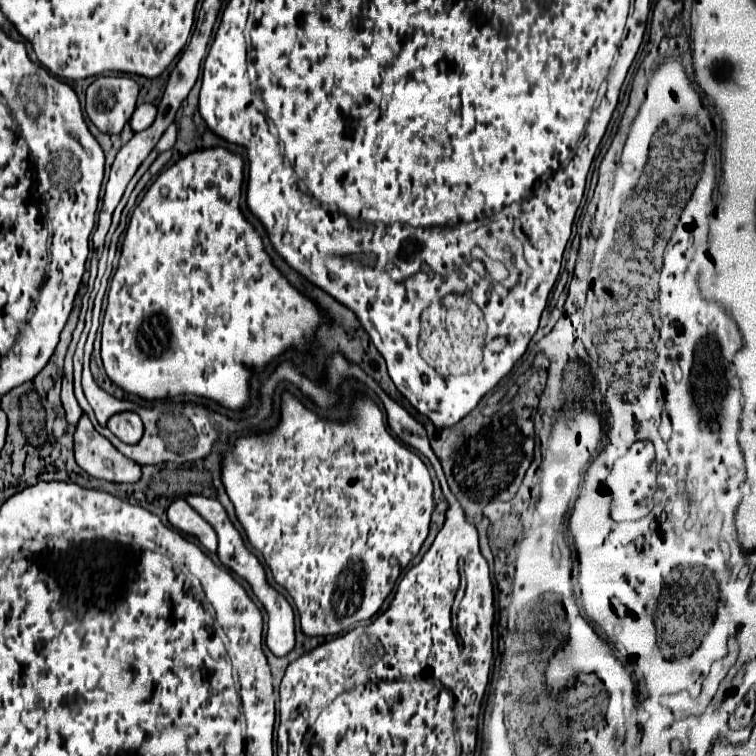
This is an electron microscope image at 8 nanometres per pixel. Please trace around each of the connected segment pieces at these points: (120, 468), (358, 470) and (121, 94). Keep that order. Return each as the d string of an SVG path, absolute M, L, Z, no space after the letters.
M82 413L74 433L76 463L92 477L114 483L136 483L140 479L140 465L124 457L114 445L102 437L88 415Z
M282 393L282 407L280 407L280 411L282 413L281 421L275 428L268 429L261 434L240 437L235 442L234 451L222 454L222 485L224 485L232 505L236 509L236 517L238 517L240 525L244 527L250 545L256 551L262 553L266 565L272 571L274 581L292 595L292 599L294 599L294 603L298 607L302 633L308 635L308 637L338 635L342 631L348 631L350 627L356 627L360 621L372 619L380 611L380 607L386 601L386 597L392 593L392 589L396 585L396 579L406 569L410 559L414 555L418 555L424 539L428 537L430 517L432 517L432 511L434 511L434 495L432 495L430 471L428 471L428 467L422 463L422 459L416 453L412 453L406 445L402 445L400 441L396 441L388 433L388 429L384 425L382 411L378 409L378 405L372 399L368 399L362 393L358 393L352 399L352 403L350 403L350 417L348 417L348 421L342 421L342 423L322 419L314 411L306 409L292 393Z
M98 77L86 91L86 115L102 133L120 133L134 113L140 87L130 77Z

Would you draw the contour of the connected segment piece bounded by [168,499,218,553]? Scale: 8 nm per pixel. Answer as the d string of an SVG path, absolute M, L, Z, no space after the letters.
M176 499L168 507L168 521L172 527L196 537L210 553L216 553L218 537L210 523L206 523L184 499Z

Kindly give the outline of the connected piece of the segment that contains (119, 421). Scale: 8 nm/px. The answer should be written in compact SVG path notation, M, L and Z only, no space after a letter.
M124 411L116 413L108 419L106 427L124 443L138 443L144 429L142 429L142 419L134 411Z

